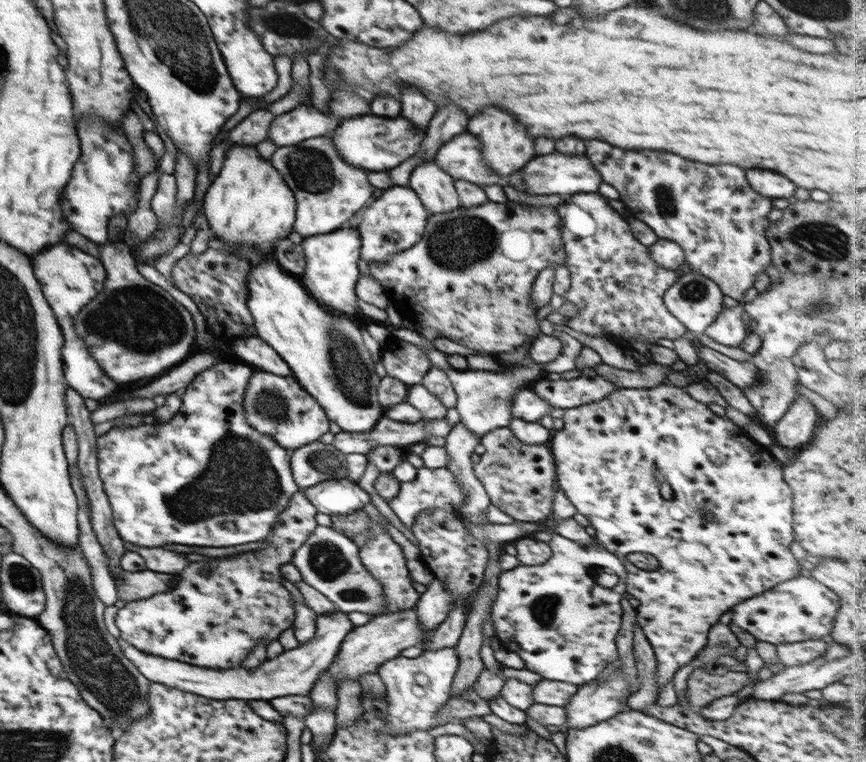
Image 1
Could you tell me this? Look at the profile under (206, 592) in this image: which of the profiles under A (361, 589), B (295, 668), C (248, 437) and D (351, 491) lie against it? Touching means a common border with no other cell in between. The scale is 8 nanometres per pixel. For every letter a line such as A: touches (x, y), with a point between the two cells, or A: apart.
A: touches (302, 543)
B: touches (173, 659)
C: touches (279, 513)
D: touches (309, 501)

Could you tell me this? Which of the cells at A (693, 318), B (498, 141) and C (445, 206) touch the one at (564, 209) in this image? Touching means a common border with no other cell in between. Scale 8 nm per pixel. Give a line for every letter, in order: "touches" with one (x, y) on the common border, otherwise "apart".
A: touches (669, 310)
B: apart
C: apart

